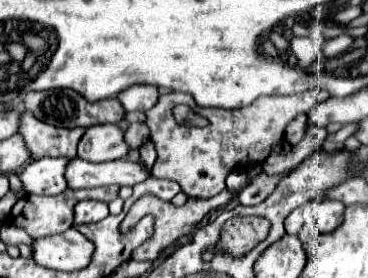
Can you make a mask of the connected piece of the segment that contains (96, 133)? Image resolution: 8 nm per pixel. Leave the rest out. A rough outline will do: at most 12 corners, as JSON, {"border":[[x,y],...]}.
{"border":[[117,124],[89,126],[79,140],[87,162],[129,154]]}

